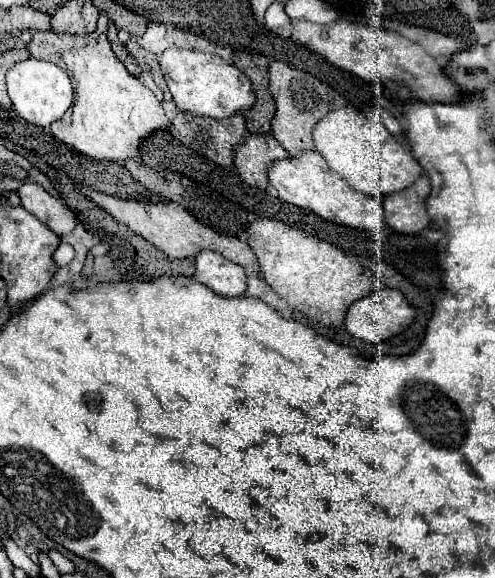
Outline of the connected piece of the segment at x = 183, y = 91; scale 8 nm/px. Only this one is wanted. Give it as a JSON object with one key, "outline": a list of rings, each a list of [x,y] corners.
{"outline":[[[168,50],[160,56],[160,68],[176,108],[184,114],[224,120],[238,112],[248,112],[256,102],[256,92],[248,76],[240,76],[240,70],[234,64],[224,62],[216,54],[184,54],[182,50]]]}

